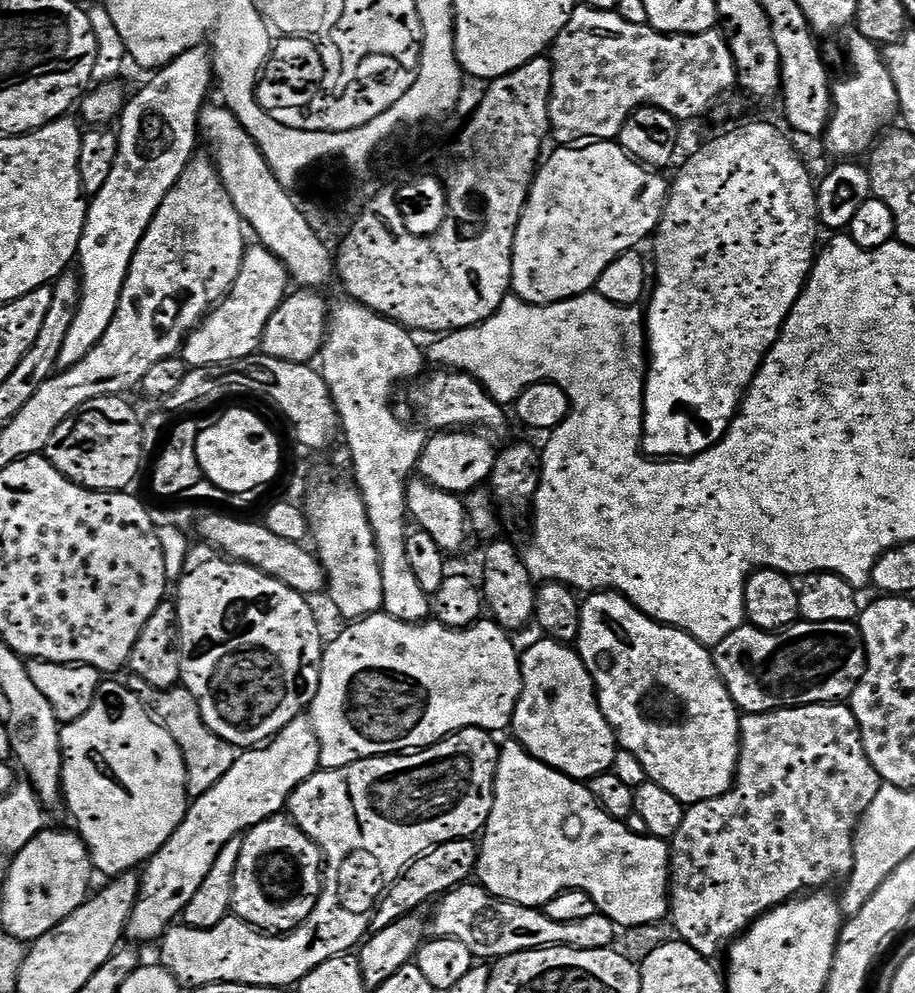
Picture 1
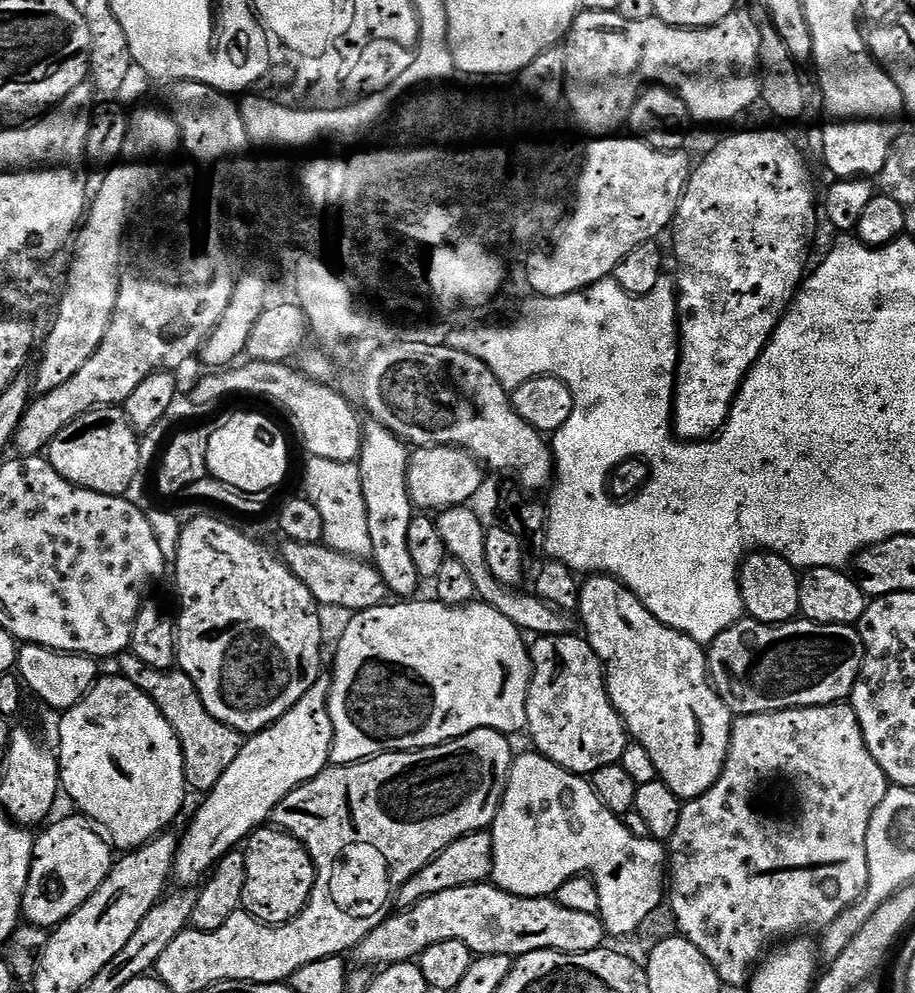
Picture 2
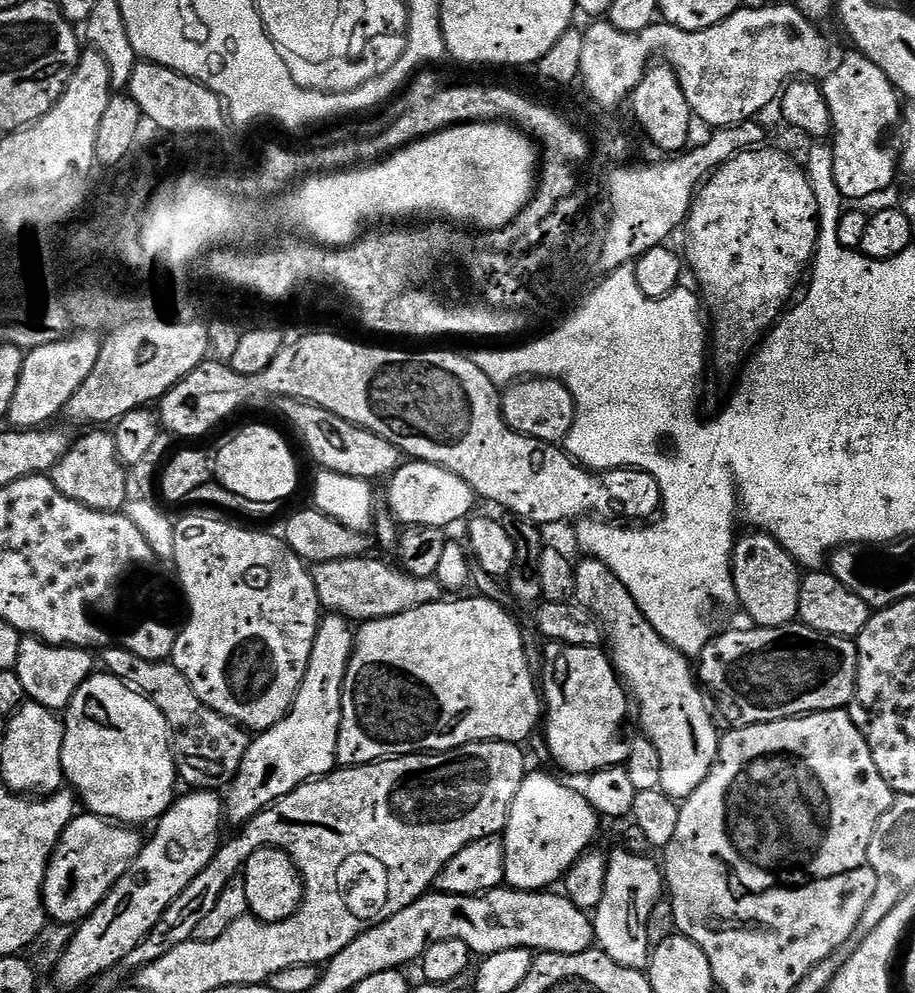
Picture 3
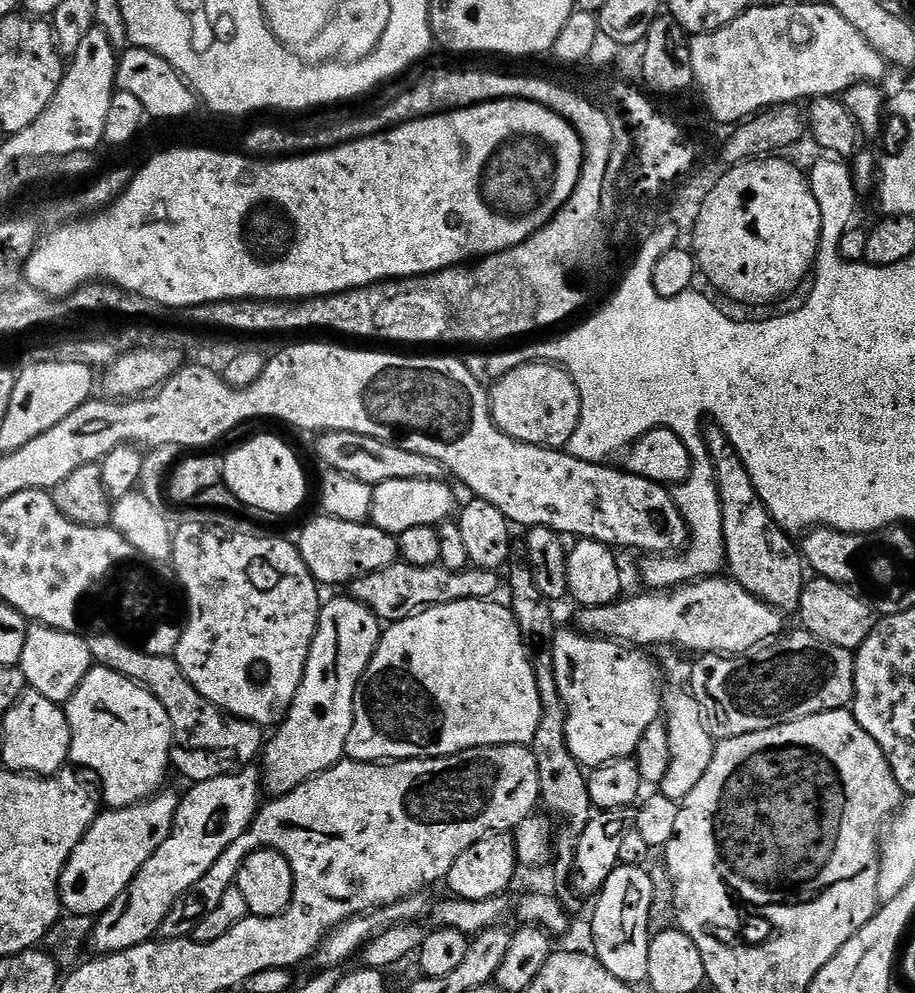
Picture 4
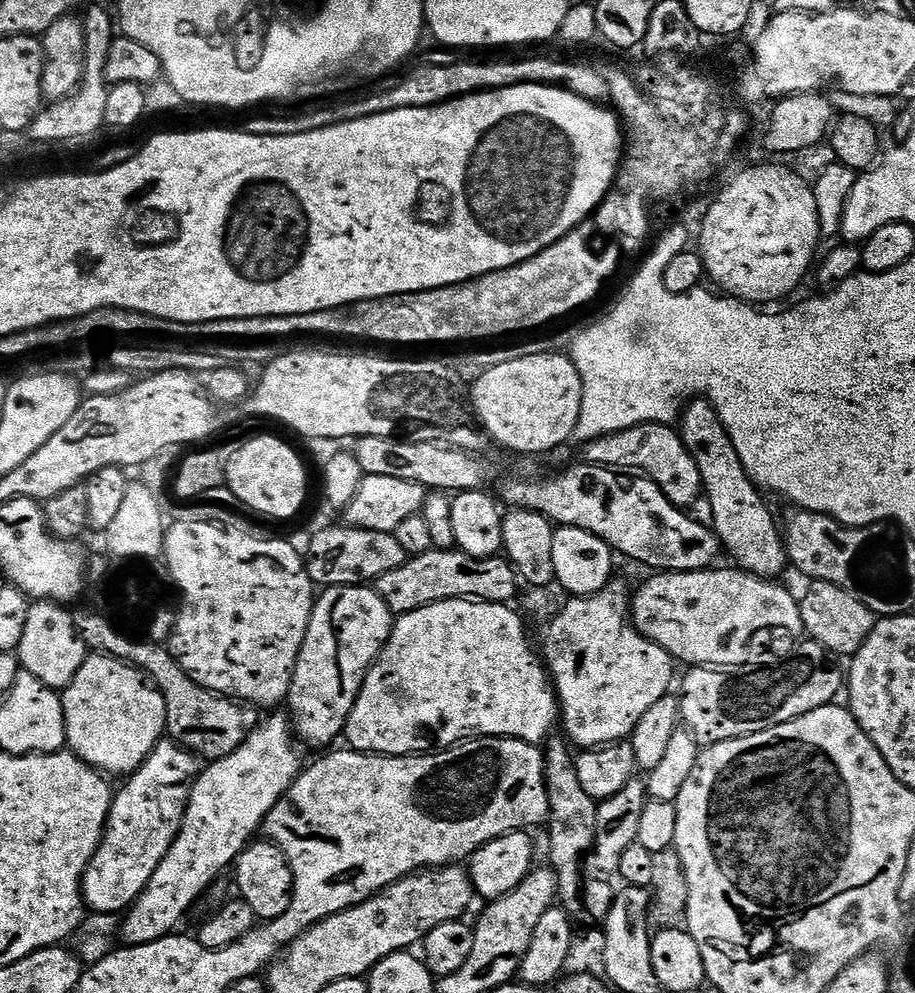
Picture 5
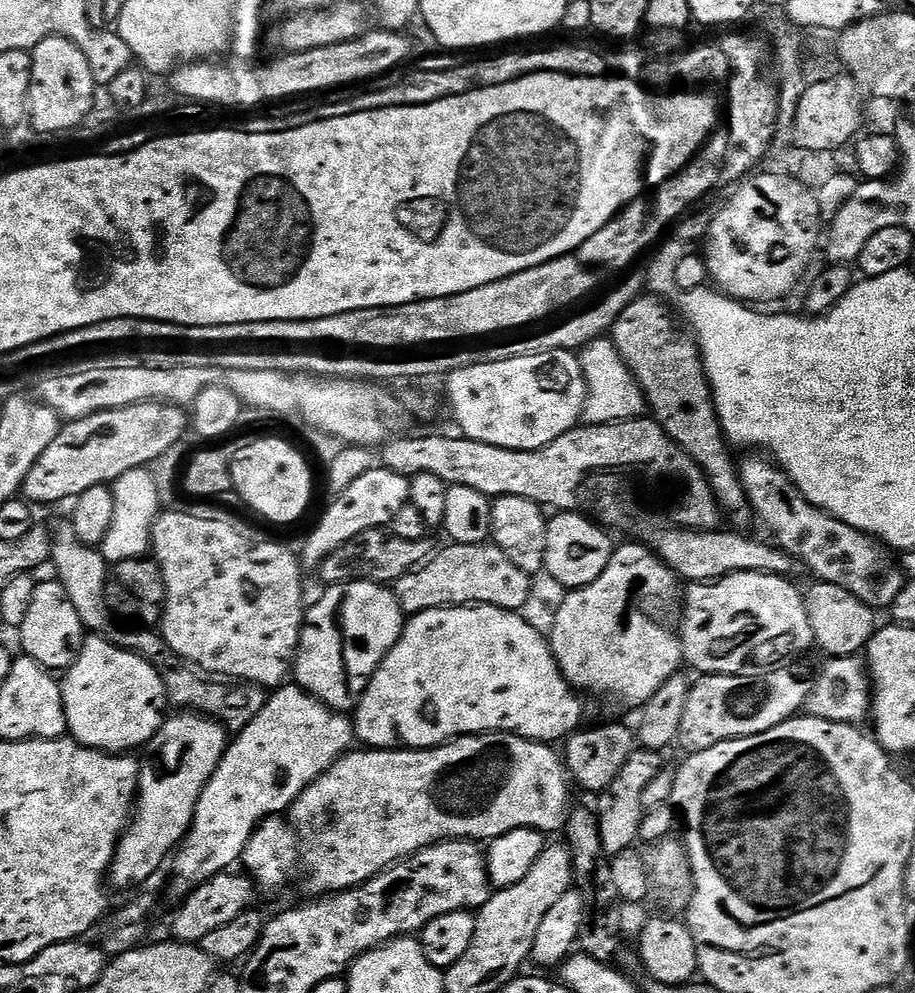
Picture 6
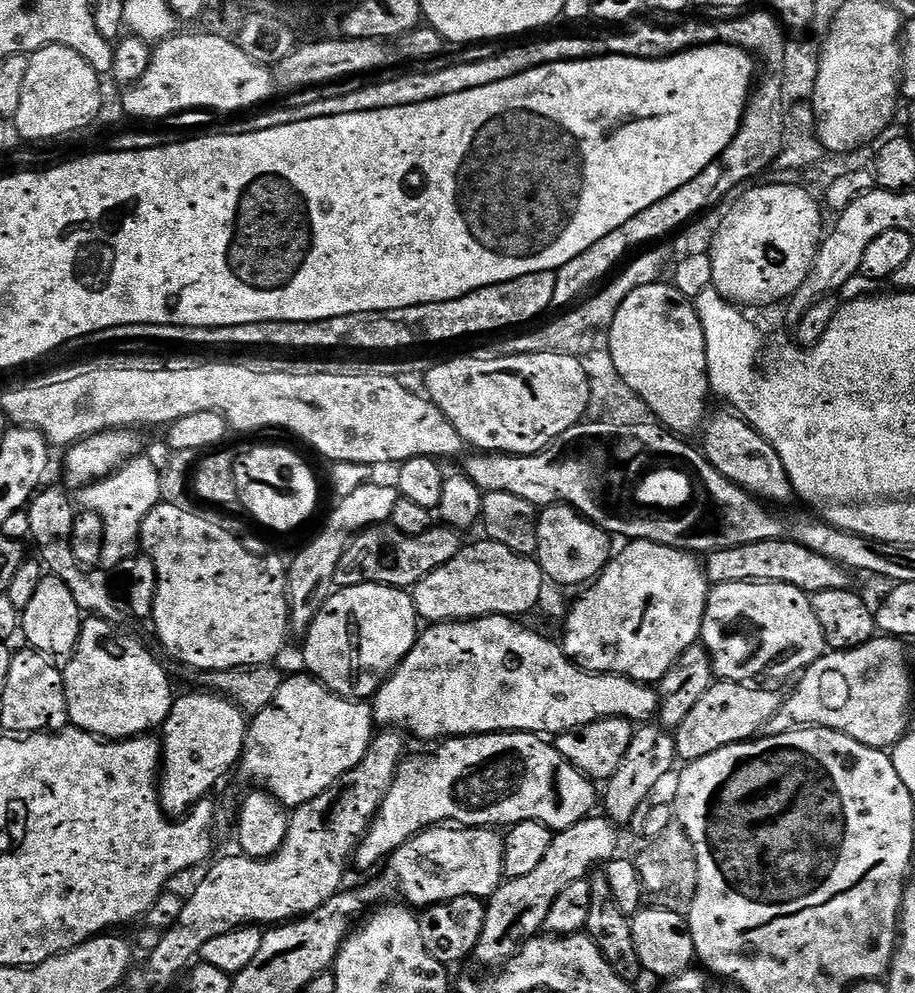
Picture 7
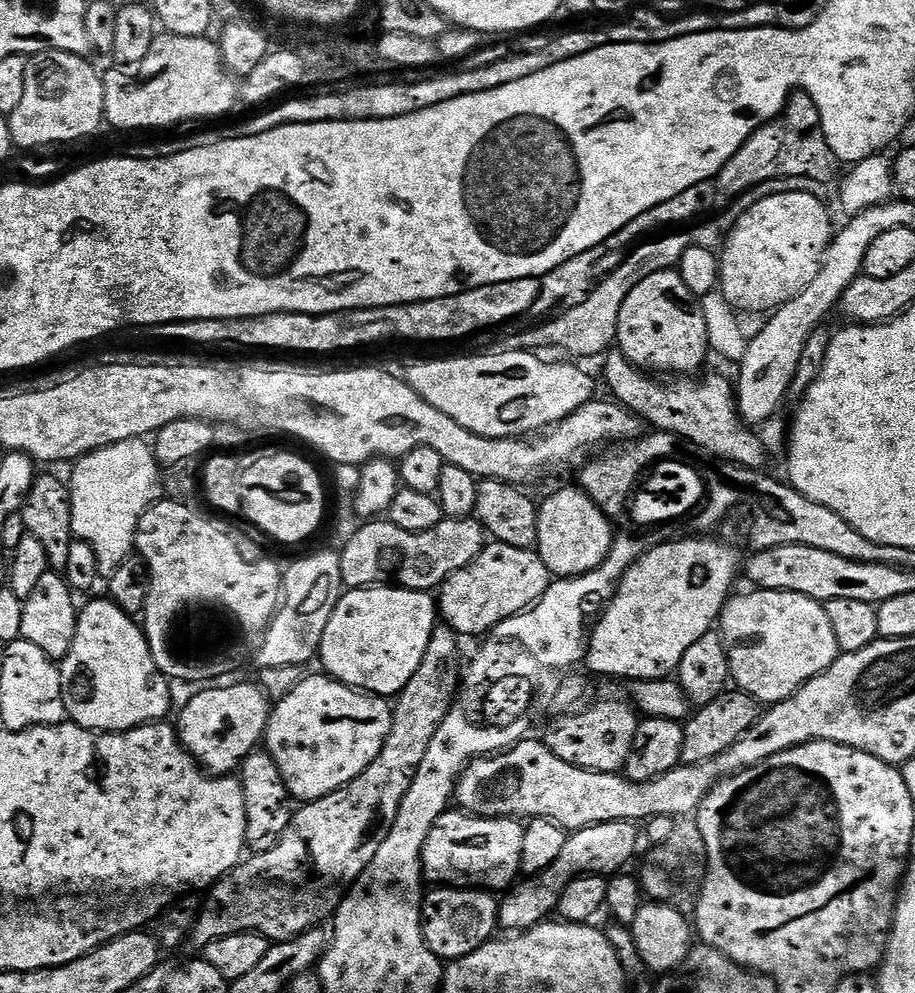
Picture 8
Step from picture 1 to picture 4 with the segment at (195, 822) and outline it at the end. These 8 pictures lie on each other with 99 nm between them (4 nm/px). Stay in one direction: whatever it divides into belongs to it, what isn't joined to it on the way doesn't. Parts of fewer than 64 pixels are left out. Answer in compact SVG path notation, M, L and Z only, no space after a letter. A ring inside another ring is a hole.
M351 595L336 596L329 604L327 601L321 607L320 621L312 639L306 670L302 674L302 682L298 686L298 694L294 694L292 704L279 721L272 741L269 739L263 745L262 788L269 797L285 796L302 781L316 776L319 772L324 772L327 768L332 768L333 765L339 764L341 760L345 759L346 738L350 738L350 726L354 722L352 713L354 694L370 658L376 653L381 631L381 621L376 619L375 614L366 605L353 600Z

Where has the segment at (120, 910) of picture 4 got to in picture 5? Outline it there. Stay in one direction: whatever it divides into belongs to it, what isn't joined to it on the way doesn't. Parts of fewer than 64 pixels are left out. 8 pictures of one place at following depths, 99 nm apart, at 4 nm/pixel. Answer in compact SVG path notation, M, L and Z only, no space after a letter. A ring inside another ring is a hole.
M276 714L265 715L268 716L265 720L263 717L262 723L248 733L246 742L242 742L238 750L221 760L211 761L197 776L180 832L158 870L154 870L154 878L150 878L144 893L123 917L125 945L149 944L173 935L192 903L221 879L220 871L235 865L236 857L261 831L270 810L300 775L302 763L299 750L292 745L291 721L287 715L272 715Z

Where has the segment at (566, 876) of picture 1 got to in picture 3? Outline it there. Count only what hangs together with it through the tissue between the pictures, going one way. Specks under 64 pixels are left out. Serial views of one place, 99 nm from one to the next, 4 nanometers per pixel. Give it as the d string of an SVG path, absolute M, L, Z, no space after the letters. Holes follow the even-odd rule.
M529 771L525 775L522 786L518 786L518 794L514 794L514 802L508 811L508 821L502 833L504 841L504 879L507 887L517 892L538 892L545 887L548 871L552 868L552 860L571 862L579 858L581 852L587 852L596 840L596 831L602 824L601 817L586 802L583 791L571 788L560 780L555 780L548 772ZM618 850L608 856L606 894L594 913L594 940L615 964L643 969L650 952L646 922L650 910L661 900L666 885L661 869L647 855Z

